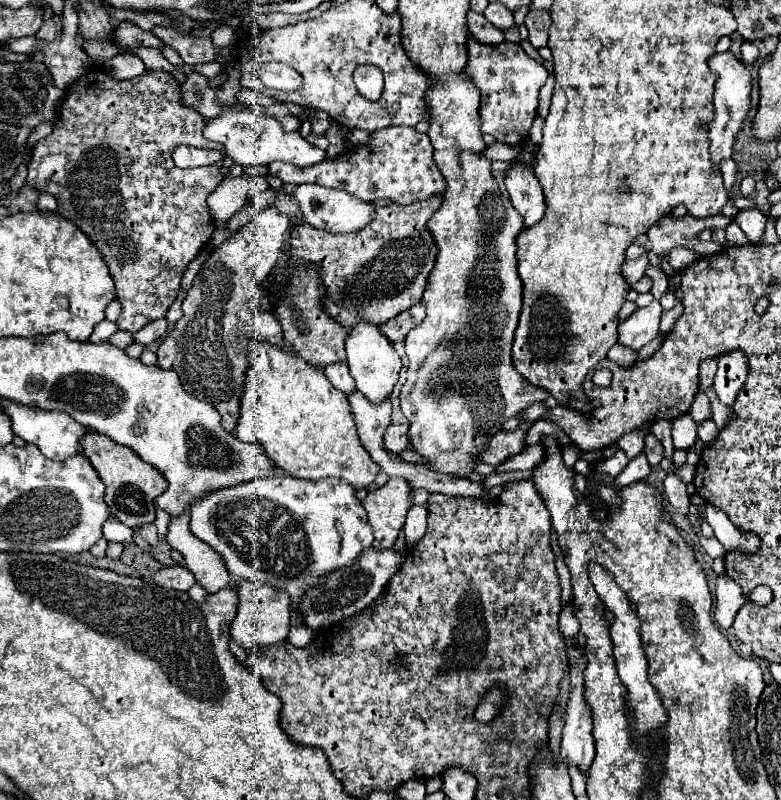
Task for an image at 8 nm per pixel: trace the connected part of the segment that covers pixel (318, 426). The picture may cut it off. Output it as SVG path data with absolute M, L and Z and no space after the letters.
M257 342L251 348L239 410L237 438L259 444L277 466L295 478L341 478L359 490L367 488L379 472L357 436L345 392L337 392L321 368L301 360L293 350L269 342Z

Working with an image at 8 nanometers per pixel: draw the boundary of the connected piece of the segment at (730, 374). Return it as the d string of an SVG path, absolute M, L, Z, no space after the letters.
M725 352L725 356L719 356L713 383L719 400L733 404L741 386L745 384L747 374L749 360L745 360L745 352Z

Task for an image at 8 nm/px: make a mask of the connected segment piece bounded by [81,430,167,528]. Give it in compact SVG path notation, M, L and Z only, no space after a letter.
M89 430L81 438L81 446L83 454L89 458L89 462L93 464L93 468L97 470L99 478L105 484L105 502L109 506L109 512L129 528L153 522L155 520L153 500L165 492L167 480L161 474L157 474L157 470L153 470L151 464L145 464L131 448L117 444L109 436L103 436L99 432Z

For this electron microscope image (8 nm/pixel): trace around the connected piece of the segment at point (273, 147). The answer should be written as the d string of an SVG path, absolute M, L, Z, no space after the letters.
M229 64L226 72L228 79L221 86L219 96L225 96L225 106L231 106L231 108L227 108L219 118L207 122L207 126L205 126L205 138L207 140L221 142L225 146L225 154L235 164L241 164L241 166L269 164L273 160L281 160L281 162L289 162L297 168L309 168L309 166L313 166L325 158L325 150L315 148L313 144L303 140L299 132L285 132L275 118L263 116L261 108L252 109L240 103L236 98L241 89L240 70L235 64Z

